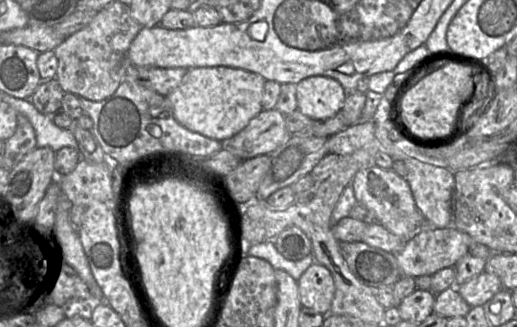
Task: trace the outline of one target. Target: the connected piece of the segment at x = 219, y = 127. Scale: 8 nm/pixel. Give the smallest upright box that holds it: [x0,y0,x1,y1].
[167,68,265,141]

